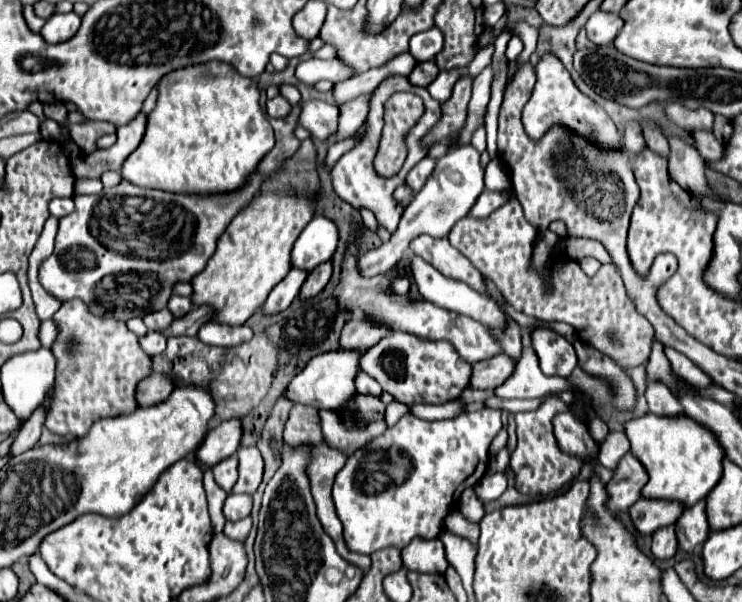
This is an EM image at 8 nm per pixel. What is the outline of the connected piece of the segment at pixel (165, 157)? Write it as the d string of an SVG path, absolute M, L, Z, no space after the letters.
M206 61L182 67L164 75L156 87L158 101L154 111L148 115L142 143L122 165L122 177L126 177L128 181L140 187L180 193L232 191L244 185L246 177L256 171L258 161L274 147L272 127L258 105L260 91L256 79L236 73L236 67L232 67L230 63Z

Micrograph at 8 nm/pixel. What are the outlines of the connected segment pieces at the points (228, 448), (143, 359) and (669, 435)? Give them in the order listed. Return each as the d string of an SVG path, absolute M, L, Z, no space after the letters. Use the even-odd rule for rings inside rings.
M238 419L222 421L220 425L216 425L214 429L206 433L194 457L204 465L214 467L220 461L224 461L226 457L230 457L240 447L240 435L242 435L242 429L240 429Z
M82 299L66 301L60 311L54 315L54 321L60 325L58 339L52 345L56 355L56 399L52 399L52 411L48 411L46 427L54 433L82 437L88 433L96 419L126 415L136 409L136 383L152 373L151 359L140 349L138 337L128 331L126 323L112 319L112 315L96 315Z
M646 413L626 421L624 433L630 439L632 453L644 465L650 477L642 487L642 497L680 501L684 507L692 507L694 503L706 499L712 487L720 481L724 451L716 437L690 417L672 419Z

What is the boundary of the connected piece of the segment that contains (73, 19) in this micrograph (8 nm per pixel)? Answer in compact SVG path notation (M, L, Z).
M62 13L62 15L52 15L46 25L42 27L40 35L48 41L48 43L62 43L68 41L70 37L74 37L74 33L80 27L80 17L76 13Z

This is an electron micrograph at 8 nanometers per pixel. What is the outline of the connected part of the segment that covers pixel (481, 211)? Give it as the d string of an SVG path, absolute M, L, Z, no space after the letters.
M482 191L480 197L476 199L474 207L470 209L468 217L474 217L474 219L484 219L488 213L492 213L500 203L504 203L504 199L508 199L506 193L492 193L492 191Z

